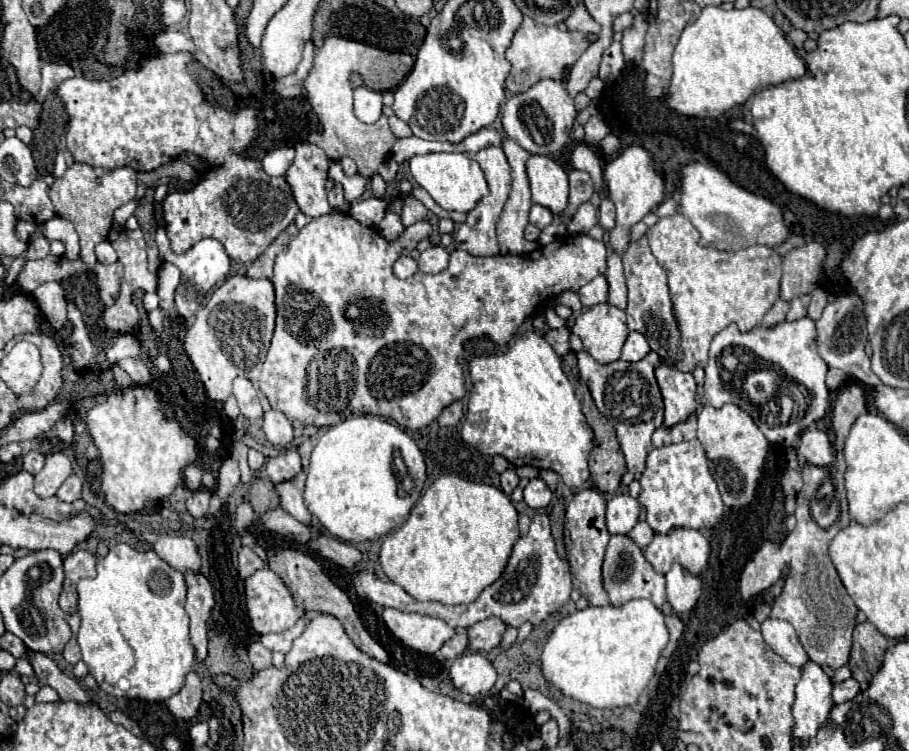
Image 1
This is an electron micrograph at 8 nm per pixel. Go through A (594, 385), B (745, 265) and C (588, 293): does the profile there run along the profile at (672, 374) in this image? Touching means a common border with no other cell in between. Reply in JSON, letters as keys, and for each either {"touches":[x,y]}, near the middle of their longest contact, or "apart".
{"A":{"touches":[659,390]},"B":{"touches":[677,368]},"C":"apart"}

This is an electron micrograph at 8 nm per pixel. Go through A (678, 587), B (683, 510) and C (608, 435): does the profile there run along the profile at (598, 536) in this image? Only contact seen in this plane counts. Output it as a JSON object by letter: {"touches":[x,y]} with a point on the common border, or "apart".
{"A":"apart","B":"apart","C":{"touches":[596,489]}}

